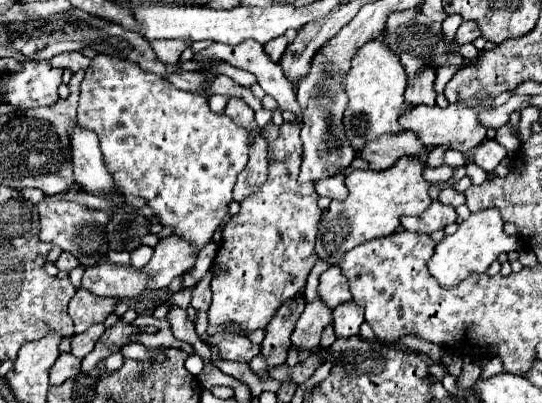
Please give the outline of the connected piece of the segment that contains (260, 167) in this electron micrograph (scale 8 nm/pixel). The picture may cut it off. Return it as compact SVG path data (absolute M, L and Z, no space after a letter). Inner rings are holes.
M259 134L251 144L249 162L245 170L237 176L237 184L233 188L233 200L241 202L249 194L253 194L255 188L265 182L265 178L267 178L267 138Z

